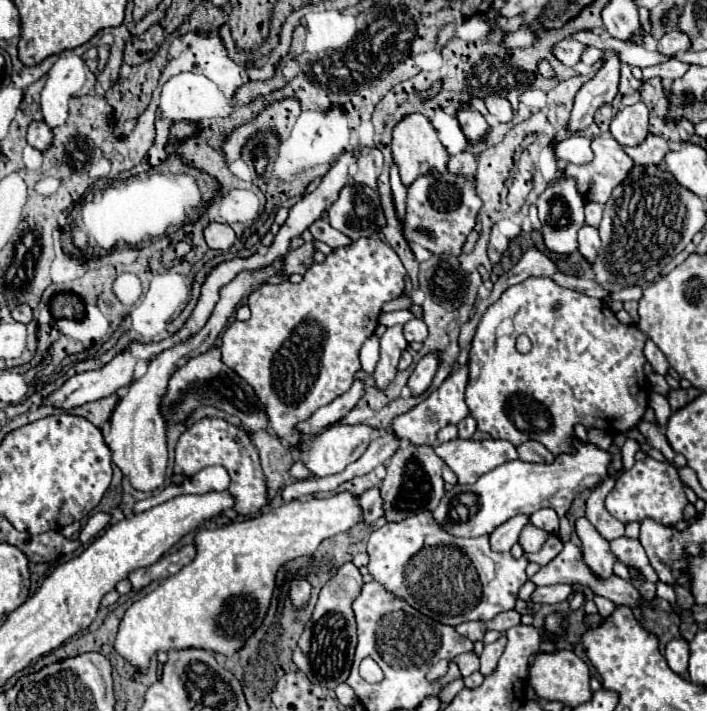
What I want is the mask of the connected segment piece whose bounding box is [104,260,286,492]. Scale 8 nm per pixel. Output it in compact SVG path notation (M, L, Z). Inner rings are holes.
M276 260L272 266L256 270L256 272L242 272L240 276L236 276L230 284L226 284L220 290L220 300L212 312L212 316L208 318L206 326L192 336L188 342L178 344L170 350L160 352L148 366L148 372L140 378L134 380L128 388L128 394L120 400L120 404L114 408L112 418L110 418L110 428L104 436L106 444L112 450L112 462L122 470L122 474L130 480L130 484L141 492L153 492L166 480L166 464L168 464L168 452L166 452L166 424L164 418L160 416L160 390L166 388L168 384L168 376L172 376L172 372L180 366L184 366L190 358L204 354L214 340L220 336L220 332L226 326L228 316L236 310L236 306L256 288L260 288L262 284L276 284L286 280L284 276L278 274L278 270L282 268L282 260Z

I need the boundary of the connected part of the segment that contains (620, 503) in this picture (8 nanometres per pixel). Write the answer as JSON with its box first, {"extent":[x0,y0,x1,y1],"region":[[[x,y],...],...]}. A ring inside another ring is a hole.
{"extent":[606,458,688,526],"region":[[[644,458],[636,462],[630,470],[626,470],[618,480],[612,492],[606,496],[606,510],[620,522],[628,524],[630,520],[642,522],[646,516],[654,518],[662,524],[674,526],[678,520],[684,518],[684,506],[688,498],[682,490],[682,480],[678,470],[668,462],[658,462],[654,458]]]}

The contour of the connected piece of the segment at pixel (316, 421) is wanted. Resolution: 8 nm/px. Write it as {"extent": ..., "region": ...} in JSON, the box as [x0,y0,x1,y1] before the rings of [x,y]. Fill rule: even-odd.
{"extent":[296,380,364,434],"region":[[[354,380],[352,388],[348,392],[338,396],[328,406],[322,406],[320,410],[316,410],[308,420],[300,422],[296,426],[296,430],[302,432],[302,434],[316,434],[316,432],[320,432],[326,426],[332,426],[332,424],[340,422],[358,404],[358,400],[362,396],[364,396],[364,382],[362,380]]]}

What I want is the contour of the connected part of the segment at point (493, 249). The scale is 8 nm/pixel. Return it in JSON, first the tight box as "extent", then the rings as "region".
{"extent":[488,224,508,264],"region":[[[494,224],[492,234],[490,234],[490,242],[488,242],[488,258],[490,258],[492,264],[496,264],[500,260],[502,252],[506,250],[506,246],[508,246],[508,238],[502,236],[500,230],[498,230],[498,226]]]}

